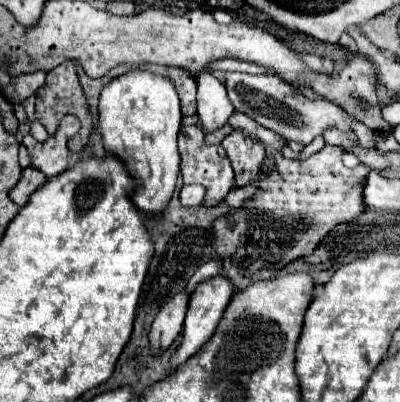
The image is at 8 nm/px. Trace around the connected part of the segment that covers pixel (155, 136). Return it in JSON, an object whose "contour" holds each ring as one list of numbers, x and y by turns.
{"contour":[[146,70,126,72,102,88,98,110,106,152,122,158,128,166,128,172,136,180,132,202,142,212,160,214,172,198,180,170,176,138,180,132,182,112,180,98,172,86,172,80]]}

